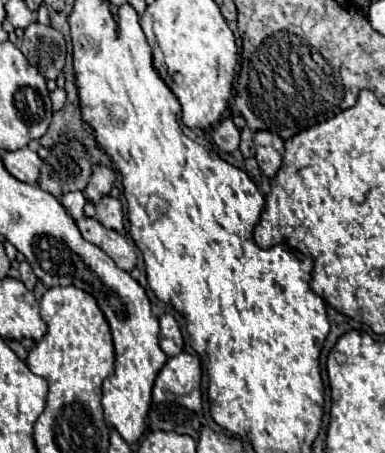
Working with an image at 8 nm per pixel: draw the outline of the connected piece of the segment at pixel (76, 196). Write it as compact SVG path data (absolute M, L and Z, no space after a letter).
M76 190L76 192L66 192L66 194L62 194L60 202L62 202L62 206L68 210L68 214L70 214L74 220L78 220L78 218L82 216L82 208L84 208L84 204L86 204L86 198L84 198L82 192Z

